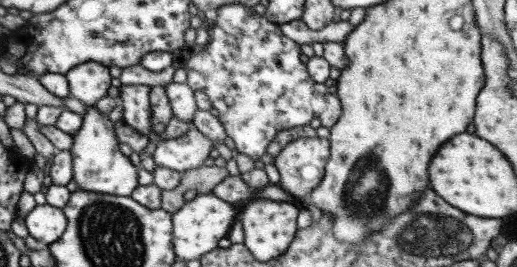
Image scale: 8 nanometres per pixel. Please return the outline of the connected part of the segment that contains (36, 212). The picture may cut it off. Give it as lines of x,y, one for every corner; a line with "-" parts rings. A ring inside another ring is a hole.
43,204
37,205
25,217
24,223
29,235
37,239
42,245
50,245
65,232
68,220
59,207

